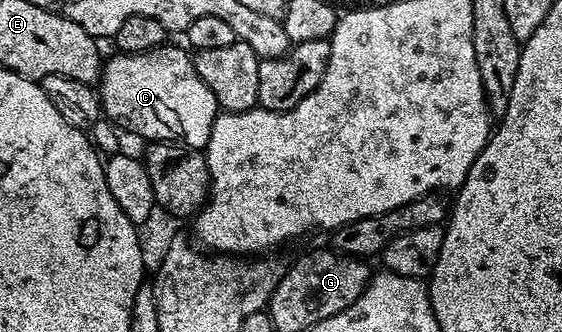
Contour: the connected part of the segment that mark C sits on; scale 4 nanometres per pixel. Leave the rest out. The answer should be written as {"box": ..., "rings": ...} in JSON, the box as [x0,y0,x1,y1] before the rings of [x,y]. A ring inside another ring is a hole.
{"box":[100,45,220,149],"rings":[[[163,45],[139,55],[114,53],[111,59],[109,56],[103,62],[100,80],[102,109],[105,118],[111,123],[122,129],[127,127],[134,135],[143,135],[146,141],[165,141],[191,149],[202,149],[212,133],[212,125],[220,108],[212,89],[200,81],[200,73],[196,73],[191,52],[185,46],[170,46]]]}

